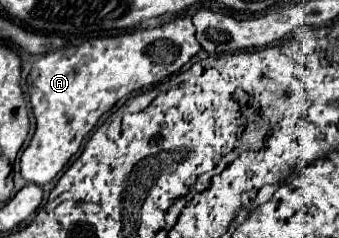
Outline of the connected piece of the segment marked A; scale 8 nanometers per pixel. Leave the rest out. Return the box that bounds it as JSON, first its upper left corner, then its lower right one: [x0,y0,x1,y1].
[20,17,200,185]

